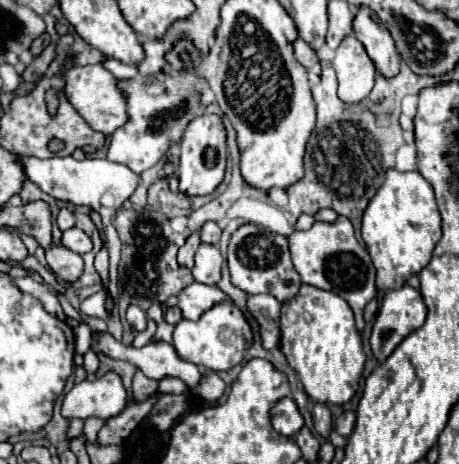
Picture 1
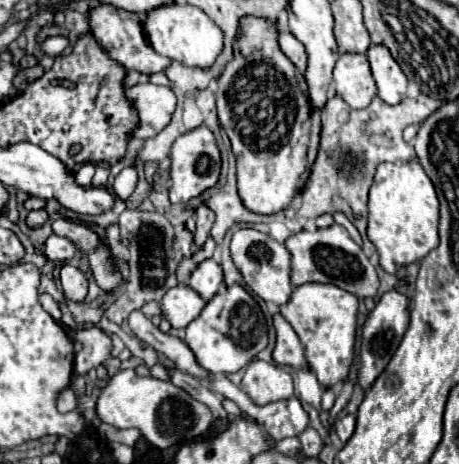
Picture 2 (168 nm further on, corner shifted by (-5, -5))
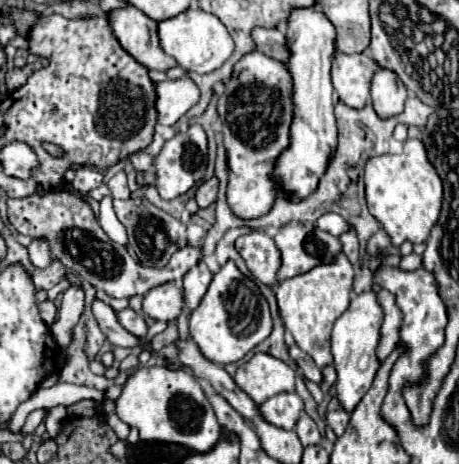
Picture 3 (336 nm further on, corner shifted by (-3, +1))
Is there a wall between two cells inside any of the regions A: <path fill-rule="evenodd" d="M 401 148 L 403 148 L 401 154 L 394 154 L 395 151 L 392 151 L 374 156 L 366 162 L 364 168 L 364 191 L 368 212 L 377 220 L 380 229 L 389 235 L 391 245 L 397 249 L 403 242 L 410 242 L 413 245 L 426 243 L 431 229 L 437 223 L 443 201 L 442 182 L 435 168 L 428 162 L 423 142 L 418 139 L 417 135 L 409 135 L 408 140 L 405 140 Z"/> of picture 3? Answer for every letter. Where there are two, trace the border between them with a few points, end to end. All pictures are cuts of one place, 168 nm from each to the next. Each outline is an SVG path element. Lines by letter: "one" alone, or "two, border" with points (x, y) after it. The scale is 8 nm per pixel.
A: one

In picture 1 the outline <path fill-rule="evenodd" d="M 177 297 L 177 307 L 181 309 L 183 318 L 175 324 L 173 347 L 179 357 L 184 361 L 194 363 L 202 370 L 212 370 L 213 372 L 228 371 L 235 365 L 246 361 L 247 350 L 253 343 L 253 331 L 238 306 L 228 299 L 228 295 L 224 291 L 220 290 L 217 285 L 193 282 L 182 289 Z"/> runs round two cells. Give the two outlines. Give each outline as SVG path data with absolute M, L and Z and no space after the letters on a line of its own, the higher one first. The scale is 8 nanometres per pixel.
M193 282L182 289L177 297L177 307L181 309L183 318L190 321L197 321L205 311L228 299L228 295L217 285L198 282Z
M227 299L205 311L197 321L182 318L175 324L173 347L178 356L194 363L202 370L228 371L246 361L247 350L252 346L252 328L233 301Z

